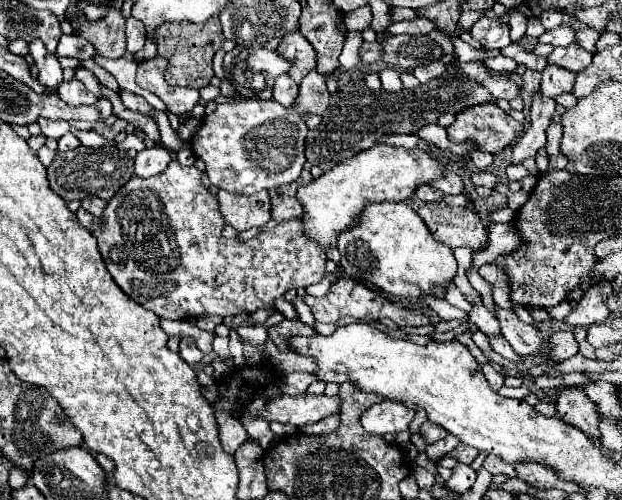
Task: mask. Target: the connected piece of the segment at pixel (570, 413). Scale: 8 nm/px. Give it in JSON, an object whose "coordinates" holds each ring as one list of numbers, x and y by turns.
{"coordinates":[[560,389,560,395,556,399,556,411,564,423,584,431,594,441,600,439,600,413,598,407,584,395,584,391]]}

